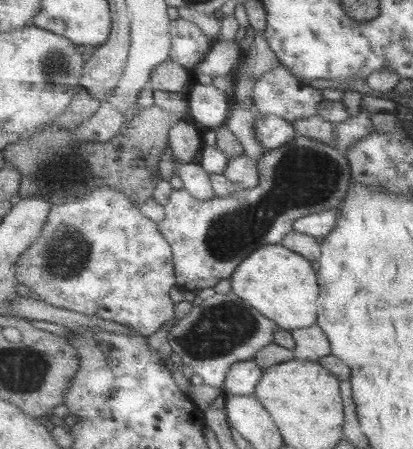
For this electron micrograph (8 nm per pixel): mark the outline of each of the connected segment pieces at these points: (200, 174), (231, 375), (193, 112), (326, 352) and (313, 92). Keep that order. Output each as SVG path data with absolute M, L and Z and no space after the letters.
M177 163L174 169L179 170L178 176L182 181L182 188L196 196L199 200L211 200L216 196L211 175L200 164Z
M255 359L236 362L230 367L223 384L225 395L228 393L255 395L257 385L261 382L263 375L264 370Z
M195 82L186 97L190 118L209 129L217 130L230 117L229 98L217 86Z
M319 323L309 328L292 330L292 333L297 342L297 358L320 361L325 356L333 355L333 345Z
M283 63L282 67L275 67L275 69L264 72L264 75L260 76L255 83L254 102L259 112L279 115L289 122L308 119L309 116L317 115L319 106L324 100L325 98L321 89L319 89L319 84L306 85L304 82L301 82L299 76L293 74Z

